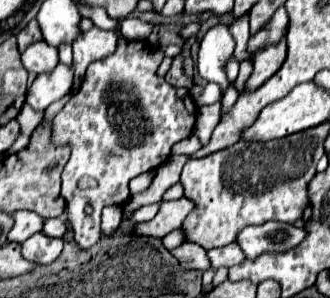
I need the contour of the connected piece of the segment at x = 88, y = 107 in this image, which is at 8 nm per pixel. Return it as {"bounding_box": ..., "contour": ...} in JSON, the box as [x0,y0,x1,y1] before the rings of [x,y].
{"bounding_box":[52,40,198,248],"contour":[[[122,40],[112,56],[94,62],[84,78],[84,84],[76,96],[56,114],[52,128],[52,144],[70,146],[70,160],[62,172],[62,196],[68,202],[68,218],[74,228],[74,240],[80,248],[90,248],[102,238],[100,212],[104,206],[124,206],[130,198],[128,182],[152,168],[158,168],[168,156],[174,142],[192,134],[198,108],[190,98],[190,90],[174,88],[156,74],[162,62],[162,50],[150,50],[142,40]]]}

